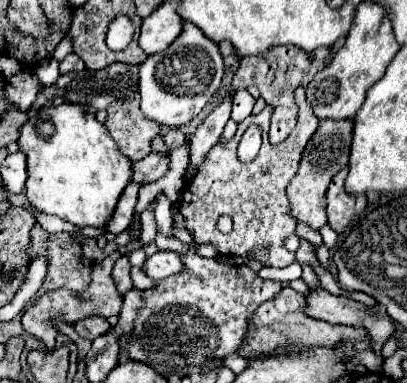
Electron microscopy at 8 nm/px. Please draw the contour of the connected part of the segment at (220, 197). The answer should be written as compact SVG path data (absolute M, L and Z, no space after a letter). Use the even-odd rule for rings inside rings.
M299 88L295 92L295 100L299 106L299 118L293 132L287 136L281 144L271 144L267 138L269 130L269 118L271 118L271 106L265 106L265 110L257 116L249 116L243 120L229 142L219 142L211 152L207 152L207 160L203 160L203 168L195 174L193 180L189 180L183 188L181 200L179 200L179 212L185 218L185 230L193 236L195 244L207 244L213 242L219 246L221 256L239 256L253 252L257 260L265 262L273 268L285 268L295 262L295 254L283 248L283 240L295 232L295 218L291 216L291 206L287 200L287 184L297 174L301 154L305 150L305 144L313 136L313 132L319 126L317 116L311 112L311 106L305 100L305 88ZM257 124L261 128L263 144L253 162L239 162L237 158L237 144L241 140L241 134L251 126ZM219 216L231 216L233 218L233 230L229 234L223 234L217 230L217 218Z

